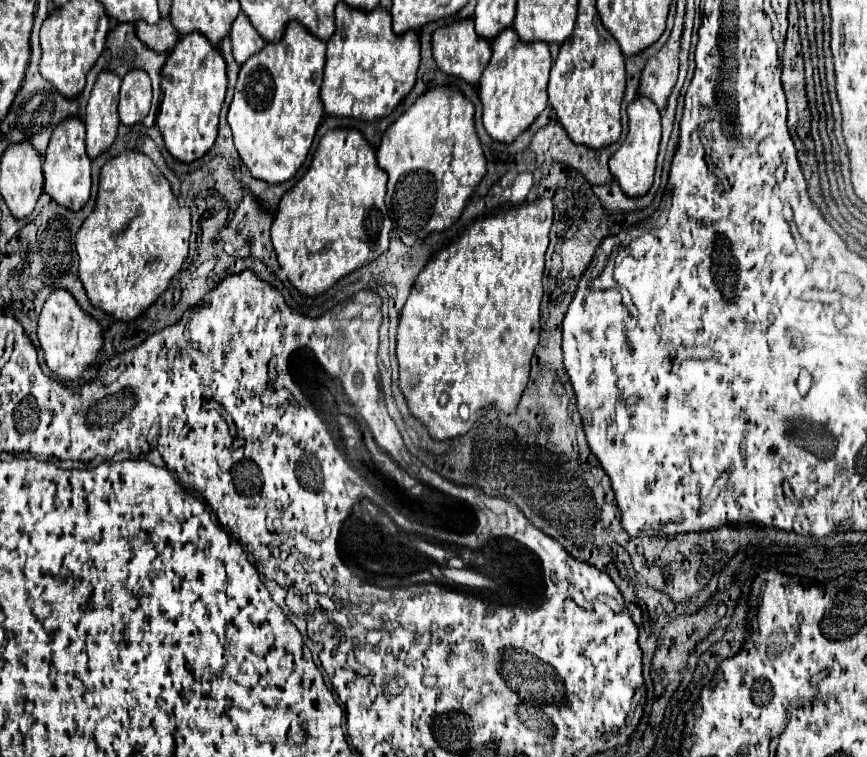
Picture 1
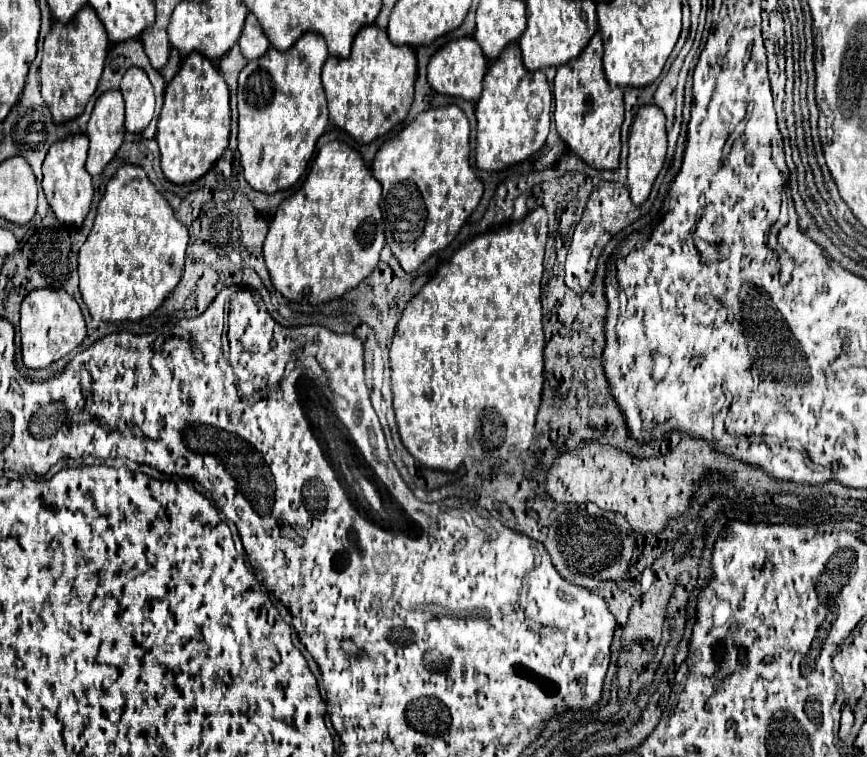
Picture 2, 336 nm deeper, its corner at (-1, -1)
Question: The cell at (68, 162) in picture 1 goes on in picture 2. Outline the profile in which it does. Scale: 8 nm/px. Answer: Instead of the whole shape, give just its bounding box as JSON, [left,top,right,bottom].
[43,133,93,227]

